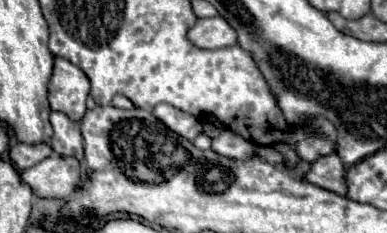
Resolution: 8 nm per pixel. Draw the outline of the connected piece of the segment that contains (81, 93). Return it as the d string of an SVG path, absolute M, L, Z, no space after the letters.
M56 56L54 70L48 84L48 100L52 110L62 110L74 120L82 120L86 112L86 98L90 92L90 80L70 60Z

